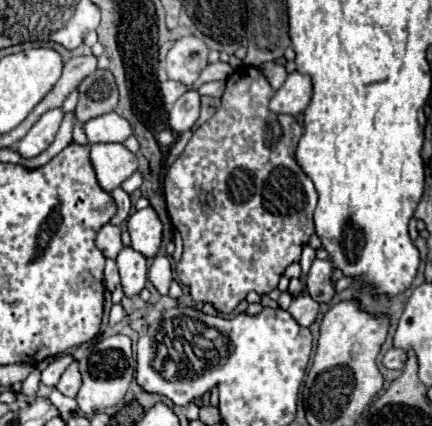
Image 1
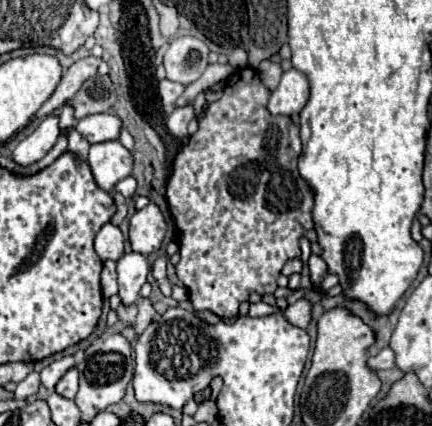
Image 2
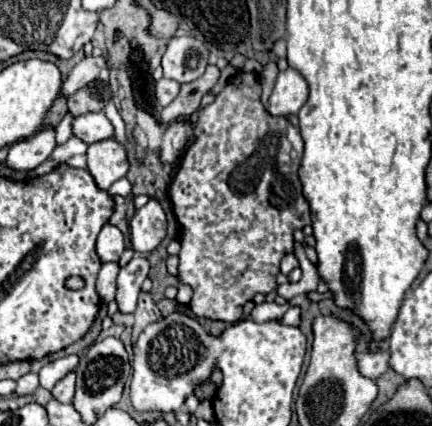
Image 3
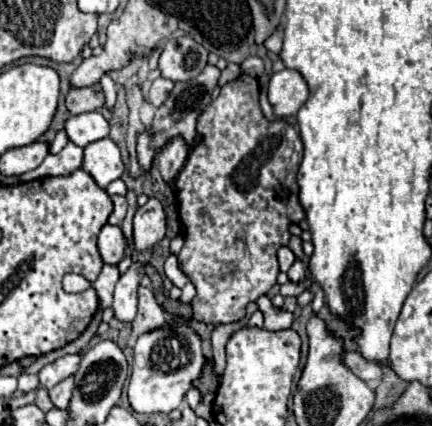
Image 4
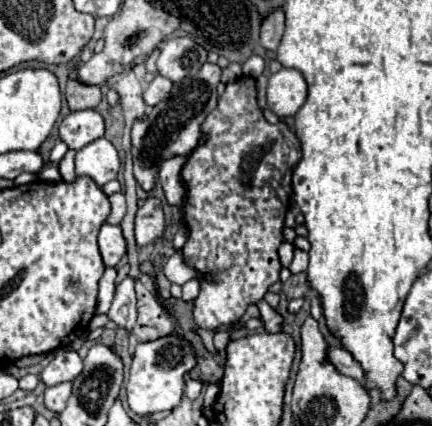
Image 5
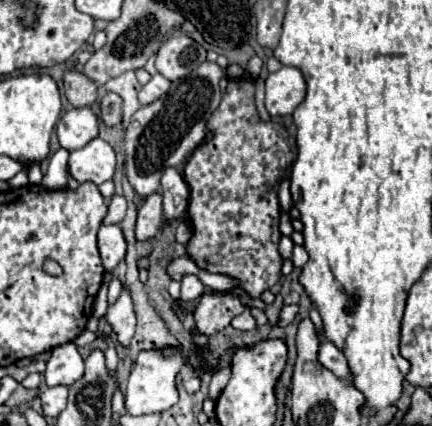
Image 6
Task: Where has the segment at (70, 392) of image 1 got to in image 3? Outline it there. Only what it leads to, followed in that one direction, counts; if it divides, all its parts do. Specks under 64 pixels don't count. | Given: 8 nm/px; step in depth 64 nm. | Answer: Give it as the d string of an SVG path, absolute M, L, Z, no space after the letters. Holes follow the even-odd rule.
M70 372L66 378L62 378L54 388L52 388L52 396L62 402L62 404L68 404L72 402L72 392L76 390L76 374Z

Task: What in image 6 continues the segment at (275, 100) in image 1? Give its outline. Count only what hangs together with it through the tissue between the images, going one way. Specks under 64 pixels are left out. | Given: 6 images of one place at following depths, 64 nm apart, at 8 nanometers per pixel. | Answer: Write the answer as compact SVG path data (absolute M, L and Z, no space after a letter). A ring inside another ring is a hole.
M282 66L266 78L266 110L272 116L292 114L306 96L302 72L292 66Z

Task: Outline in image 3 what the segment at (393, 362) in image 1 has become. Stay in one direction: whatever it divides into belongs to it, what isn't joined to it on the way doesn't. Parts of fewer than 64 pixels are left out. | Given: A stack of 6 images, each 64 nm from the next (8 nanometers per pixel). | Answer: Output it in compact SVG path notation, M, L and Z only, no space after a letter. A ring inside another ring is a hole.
M382 348L376 354L360 354L360 350L356 350L354 356L360 374L370 380L378 380L388 370L388 348Z

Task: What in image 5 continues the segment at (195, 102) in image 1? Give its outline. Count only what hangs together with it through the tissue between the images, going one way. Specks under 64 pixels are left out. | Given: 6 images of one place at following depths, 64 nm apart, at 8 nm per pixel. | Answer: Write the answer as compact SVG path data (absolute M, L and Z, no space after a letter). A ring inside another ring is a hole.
M174 156L172 160L166 160L160 168L160 186L164 190L164 196L166 196L166 202L170 206L176 206L176 208L182 208L184 204L184 194L186 194L186 188L184 188L184 182L180 178L180 170L182 170L182 164L184 164L186 158L182 156Z

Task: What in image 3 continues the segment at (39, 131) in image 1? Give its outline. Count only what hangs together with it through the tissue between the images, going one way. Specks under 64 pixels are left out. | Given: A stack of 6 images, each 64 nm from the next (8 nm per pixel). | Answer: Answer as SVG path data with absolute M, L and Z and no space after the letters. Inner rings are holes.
M42 128L40 132L36 132L36 136L32 136L32 140L22 140L20 144L14 144L8 150L8 156L4 160L4 164L12 170L34 170L38 164L42 164L52 150L56 148L56 138L54 138L54 130L52 128Z

